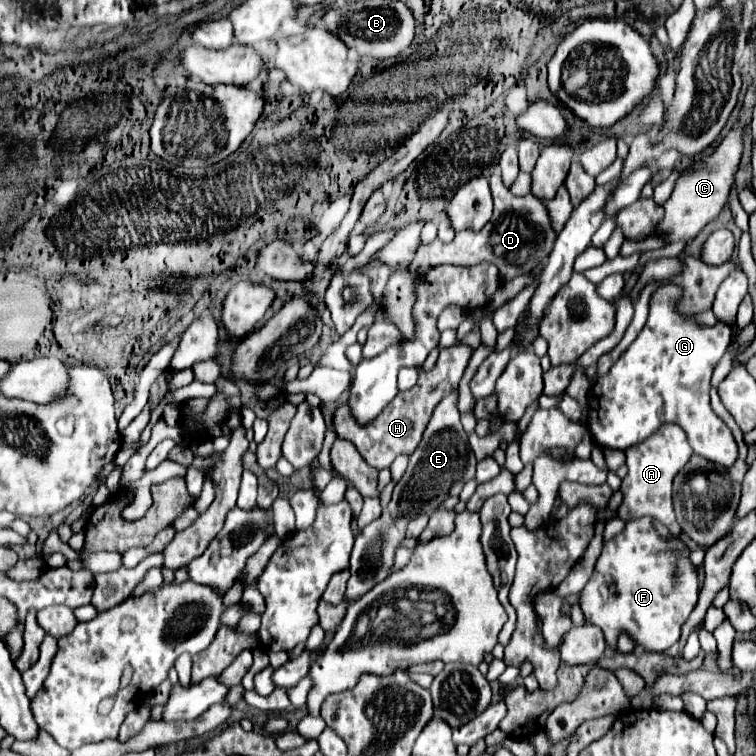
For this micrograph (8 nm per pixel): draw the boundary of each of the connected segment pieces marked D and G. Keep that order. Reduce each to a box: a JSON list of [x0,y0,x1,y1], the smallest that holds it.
[[409,173,557,281],[587,285,737,467]]

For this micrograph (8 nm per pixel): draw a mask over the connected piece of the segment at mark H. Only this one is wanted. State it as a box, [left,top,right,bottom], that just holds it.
[335,345,471,469]

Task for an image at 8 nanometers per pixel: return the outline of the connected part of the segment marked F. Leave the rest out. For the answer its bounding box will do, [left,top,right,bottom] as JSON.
[581,517,699,653]

